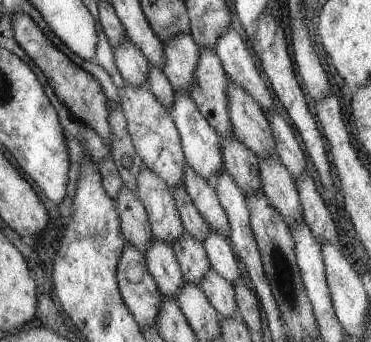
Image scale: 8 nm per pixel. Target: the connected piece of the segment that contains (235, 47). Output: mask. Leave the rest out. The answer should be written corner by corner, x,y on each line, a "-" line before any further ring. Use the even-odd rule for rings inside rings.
232,26
223,30
213,50
220,58
226,76
242,86
260,104
265,114
274,109
273,93
266,86
266,80
260,76
244,38

